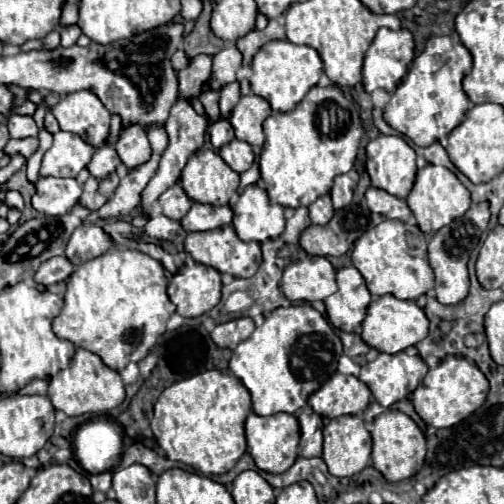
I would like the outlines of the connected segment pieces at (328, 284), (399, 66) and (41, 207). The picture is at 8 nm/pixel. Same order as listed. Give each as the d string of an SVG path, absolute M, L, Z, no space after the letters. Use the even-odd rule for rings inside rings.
M306 257L286 269L282 291L290 301L318 301L336 293L334 267L326 257Z
M380 29L364 55L362 87L366 93L384 89L392 93L414 59L414 39L406 29Z
M40 177L36 183L36 193L32 205L44 215L66 215L80 199L82 185L76 179L58 179L58 177Z

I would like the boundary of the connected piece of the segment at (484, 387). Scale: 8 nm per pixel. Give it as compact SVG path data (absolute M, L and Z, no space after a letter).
M448 355L438 367L430 369L424 381L416 387L416 391L412 393L412 405L426 425L440 429L440 427L452 427L458 421L466 419L486 401L486 395L488 395L488 379L484 377L484 373L466 359Z

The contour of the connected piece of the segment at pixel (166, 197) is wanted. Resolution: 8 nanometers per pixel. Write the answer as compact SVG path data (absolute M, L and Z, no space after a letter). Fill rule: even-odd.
M176 183L174 187L170 187L168 191L164 191L158 199L160 207L162 207L162 213L174 221L180 221L192 207L192 201L190 197L184 193L184 189Z

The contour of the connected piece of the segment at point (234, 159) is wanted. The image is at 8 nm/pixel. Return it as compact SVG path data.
M234 139L230 145L224 145L220 149L220 157L236 171L236 173L244 173L246 169L250 169L250 165L254 163L254 153L252 147L244 141Z

